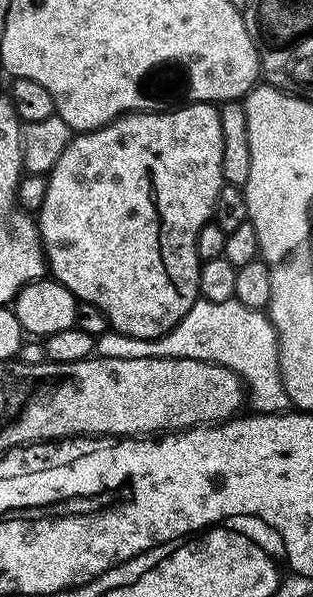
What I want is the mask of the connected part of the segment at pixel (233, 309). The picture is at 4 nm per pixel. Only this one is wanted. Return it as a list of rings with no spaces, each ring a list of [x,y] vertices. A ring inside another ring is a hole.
[[[198,298],[184,313],[184,317],[172,328],[167,335],[161,335],[159,339],[137,339],[128,337],[128,333],[120,333],[109,330],[103,335],[97,336],[94,341],[94,355],[100,359],[117,357],[120,361],[129,359],[143,359],[144,357],[164,357],[165,359],[195,359],[205,363],[215,363],[221,367],[232,369],[242,378],[245,390],[248,392],[248,403],[255,412],[260,415],[280,415],[291,410],[292,404],[288,397],[288,389],[284,389],[284,381],[280,373],[280,357],[278,356],[278,331],[270,322],[266,311],[248,309],[236,298],[228,301],[208,301]]]

